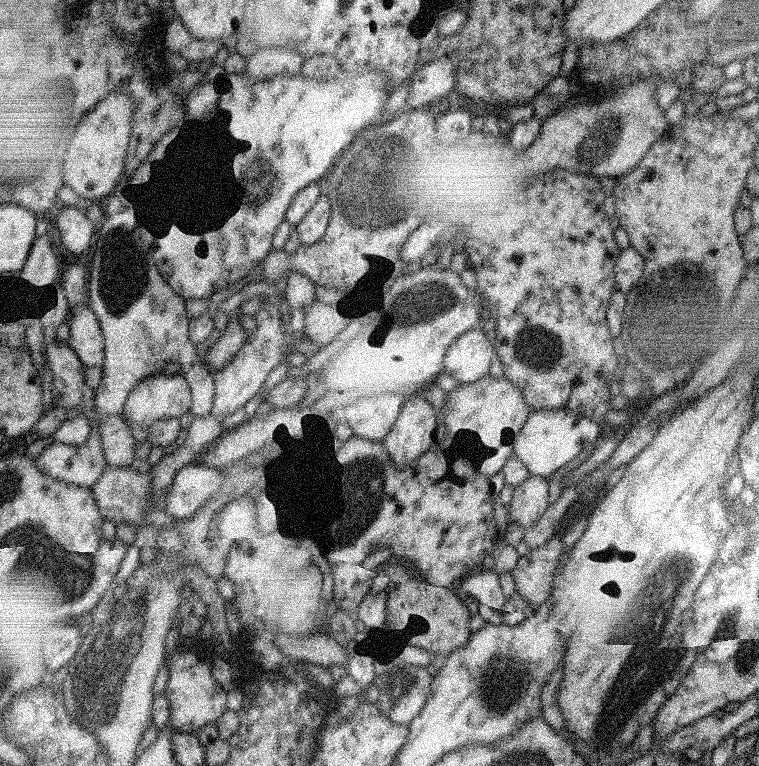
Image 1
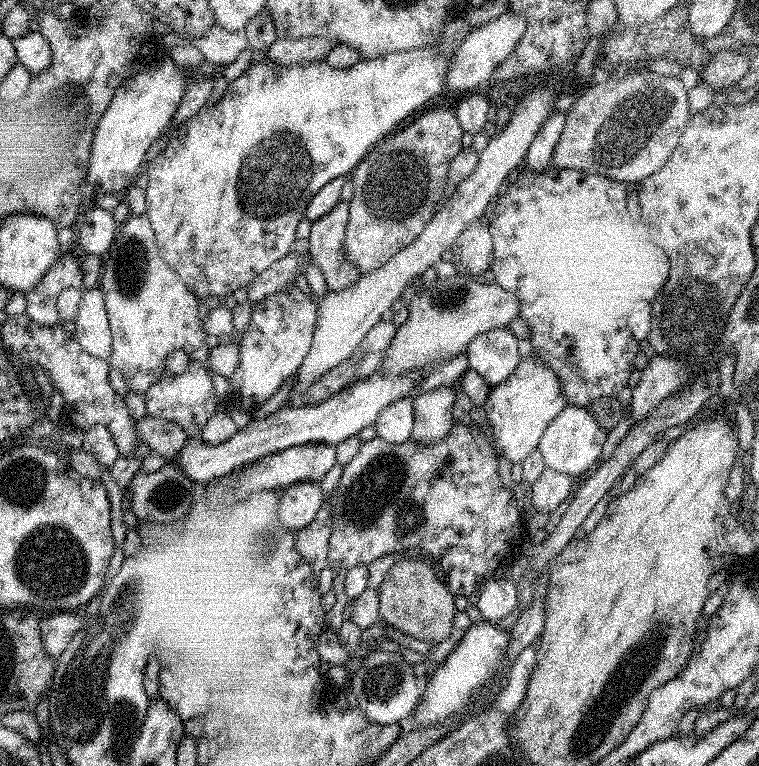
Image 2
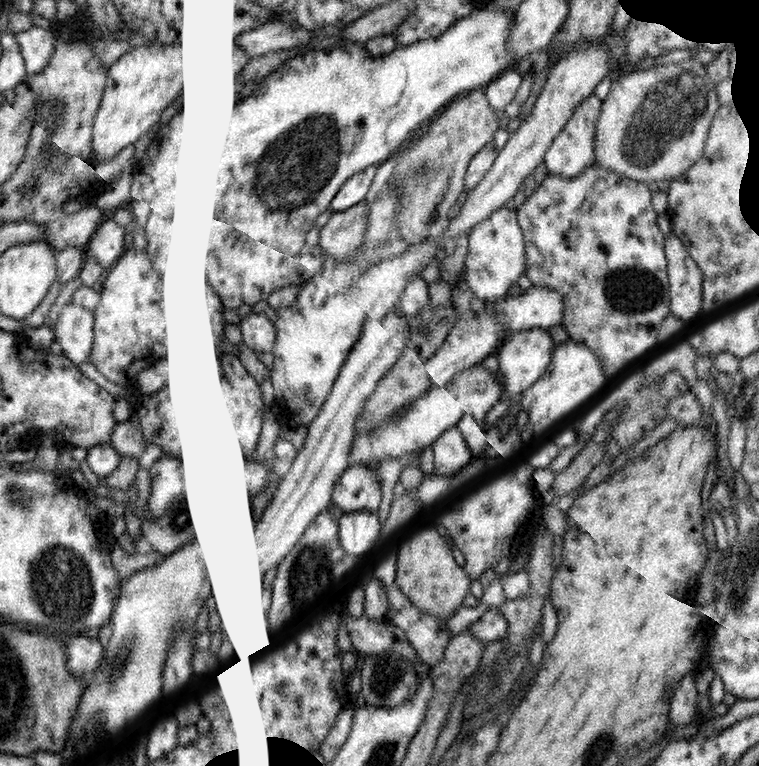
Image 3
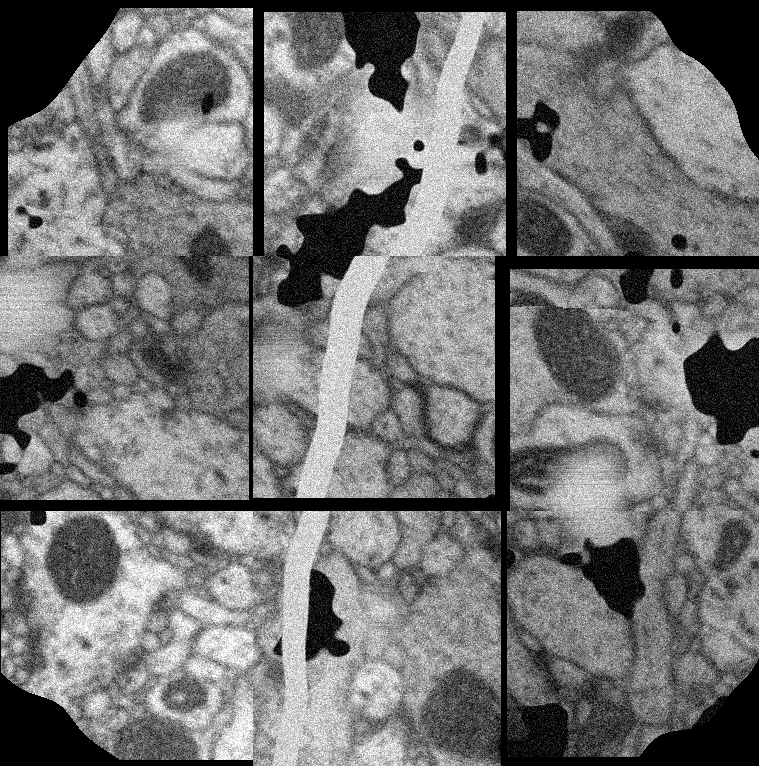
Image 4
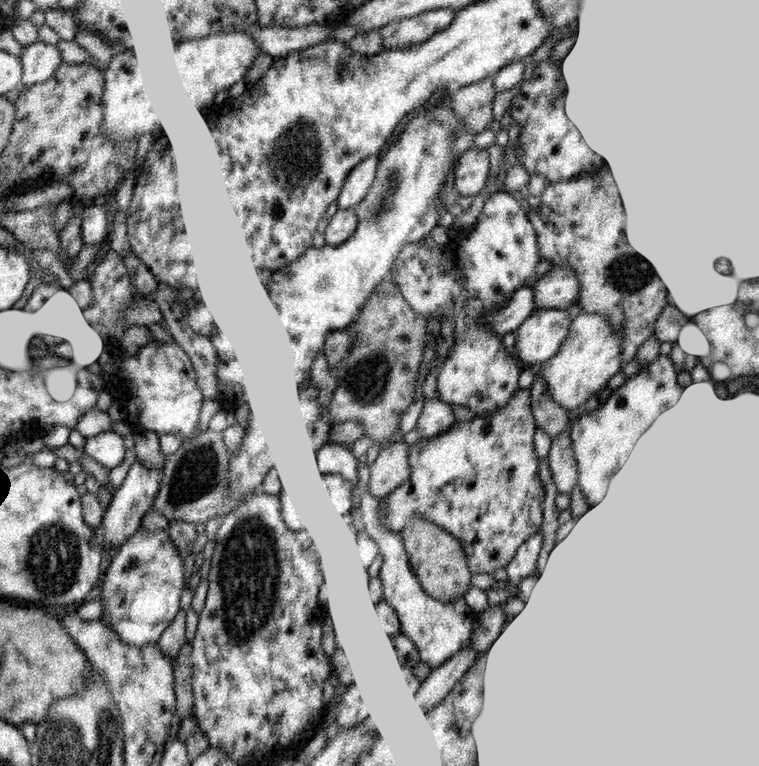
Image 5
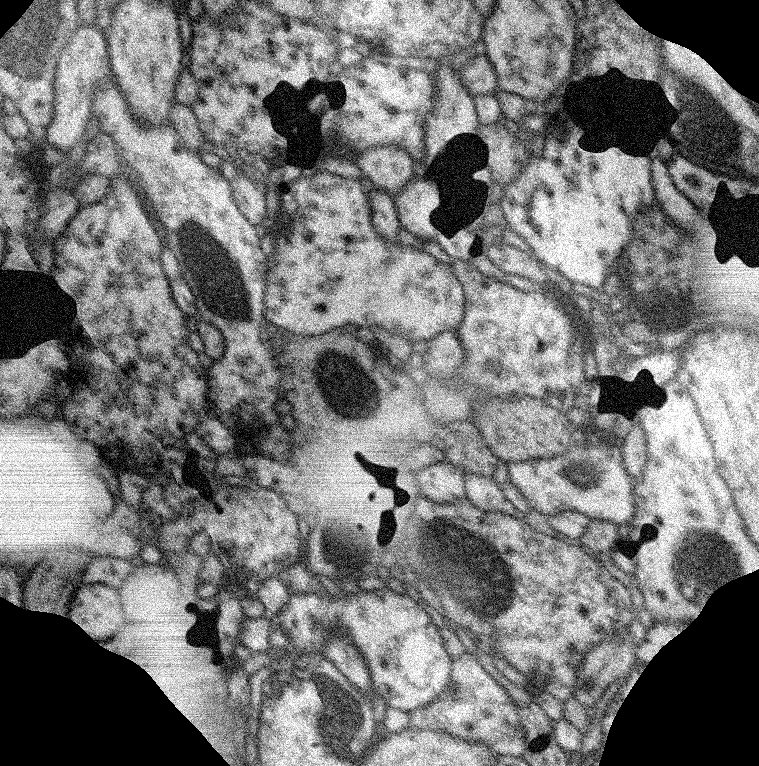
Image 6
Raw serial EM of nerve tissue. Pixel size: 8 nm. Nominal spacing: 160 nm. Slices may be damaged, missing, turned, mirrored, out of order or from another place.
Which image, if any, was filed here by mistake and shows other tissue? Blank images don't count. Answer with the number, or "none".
4

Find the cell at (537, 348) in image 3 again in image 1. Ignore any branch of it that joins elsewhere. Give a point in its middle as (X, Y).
(469, 360)

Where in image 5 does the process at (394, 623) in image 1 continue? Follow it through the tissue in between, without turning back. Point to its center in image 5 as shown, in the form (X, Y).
(435, 556)

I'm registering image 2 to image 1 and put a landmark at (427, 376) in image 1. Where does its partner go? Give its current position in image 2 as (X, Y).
(441, 378)

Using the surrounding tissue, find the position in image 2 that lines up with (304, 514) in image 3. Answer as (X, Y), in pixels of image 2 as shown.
(253, 487)

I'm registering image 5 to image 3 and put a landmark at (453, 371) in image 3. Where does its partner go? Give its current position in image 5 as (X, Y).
(456, 360)

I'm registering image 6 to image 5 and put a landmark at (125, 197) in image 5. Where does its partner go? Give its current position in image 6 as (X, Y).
(97, 470)

